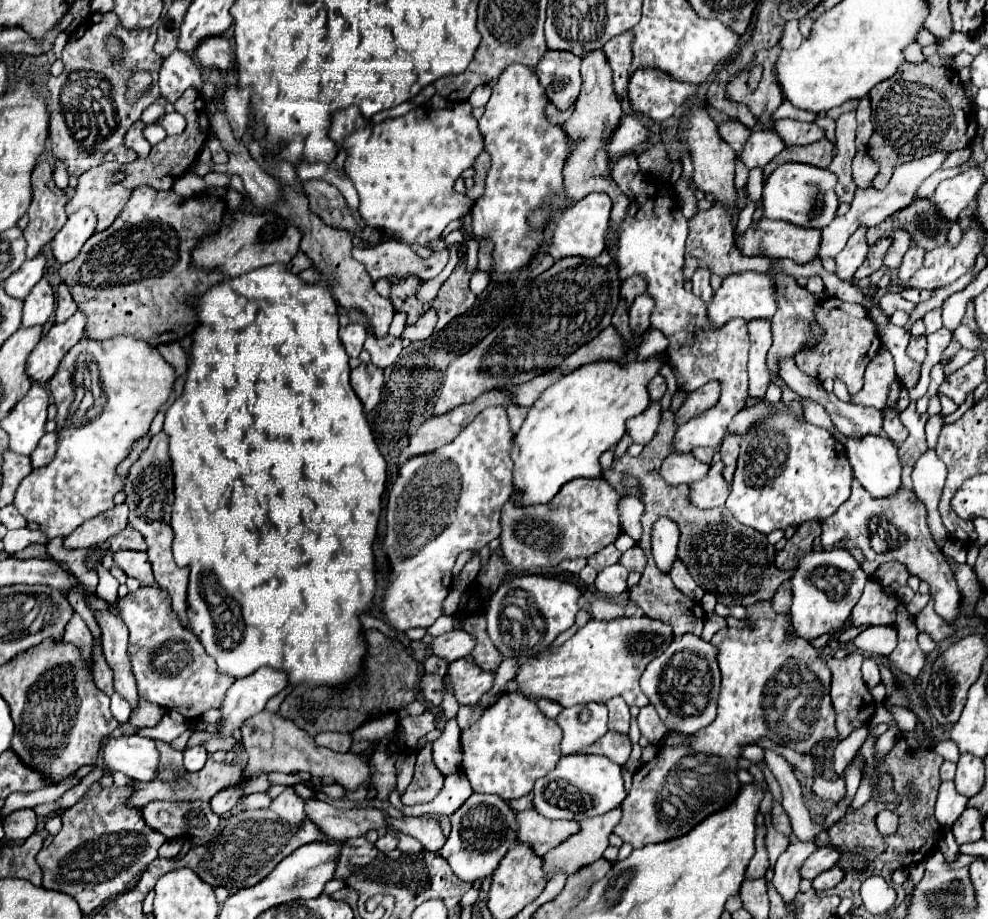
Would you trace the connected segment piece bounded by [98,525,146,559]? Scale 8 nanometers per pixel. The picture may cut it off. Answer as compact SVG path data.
M128 525L122 533L118 533L116 537L110 537L106 543L102 543L102 549L100 549L100 553L98 553L98 559L102 559L106 547L110 547L112 551L118 551L118 549L146 551L146 541L144 541L144 537L142 537L136 529L132 529L132 527Z

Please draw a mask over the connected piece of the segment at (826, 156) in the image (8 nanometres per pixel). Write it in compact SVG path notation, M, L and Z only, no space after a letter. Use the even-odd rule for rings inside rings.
M828 139L814 141L808 145L790 145L764 167L764 177L768 177L780 163L786 163L786 161L802 161L818 167L828 167L832 157L834 157L834 145Z

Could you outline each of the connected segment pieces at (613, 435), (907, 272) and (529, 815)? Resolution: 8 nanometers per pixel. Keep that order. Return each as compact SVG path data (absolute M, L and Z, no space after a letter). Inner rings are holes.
M666 353L652 355L644 361L634 359L626 365L620 365L618 361L594 361L574 369L572 373L556 381L552 387L548 387L530 409L522 429L516 433L516 445L512 457L514 457L514 489L522 491L518 503L520 505L548 503L560 491L560 487L572 479L602 477L600 455L616 447L616 443L624 437L626 421L630 417L640 415L650 407L652 397L648 391L648 383L660 373L660 367L664 363L666 363Z
M910 247L908 253L904 255L904 261L902 261L896 277L898 277L902 283L906 283L906 281L922 267L924 255L926 255L926 251L924 251L922 247Z
M524 809L518 815L520 843L532 845L534 853L546 855L550 849L560 845L564 839L580 831L578 821L550 821L534 809Z

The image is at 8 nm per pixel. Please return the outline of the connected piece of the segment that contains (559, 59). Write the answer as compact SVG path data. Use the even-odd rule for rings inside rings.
M546 51L536 65L536 75L546 89L546 95L560 109L566 109L578 99L582 75L580 57L570 51Z

